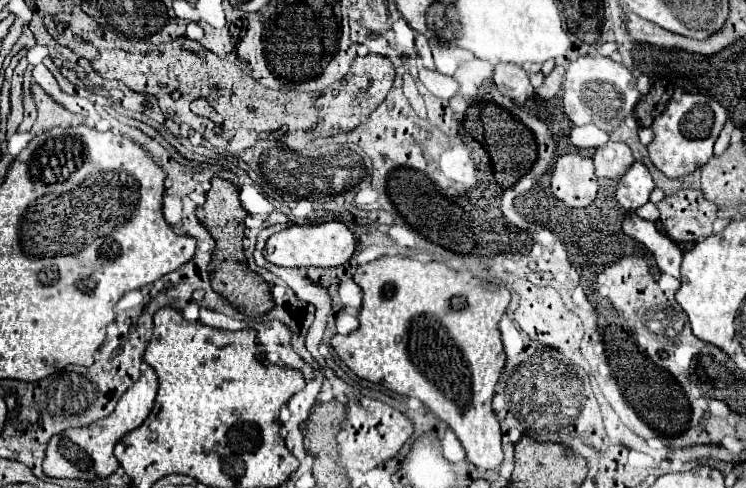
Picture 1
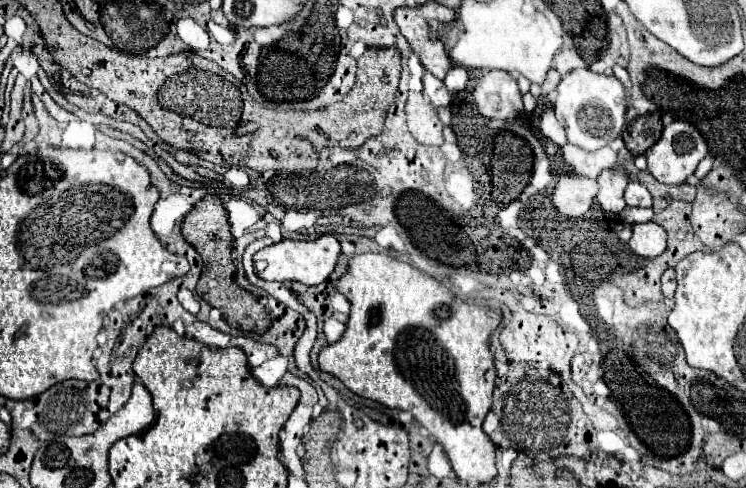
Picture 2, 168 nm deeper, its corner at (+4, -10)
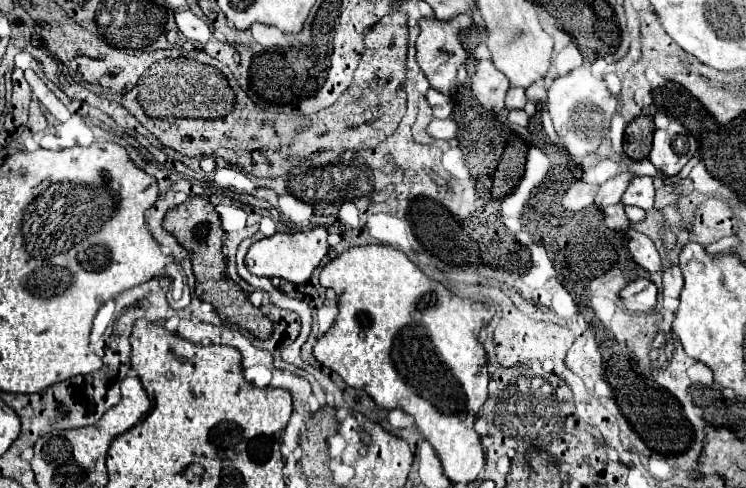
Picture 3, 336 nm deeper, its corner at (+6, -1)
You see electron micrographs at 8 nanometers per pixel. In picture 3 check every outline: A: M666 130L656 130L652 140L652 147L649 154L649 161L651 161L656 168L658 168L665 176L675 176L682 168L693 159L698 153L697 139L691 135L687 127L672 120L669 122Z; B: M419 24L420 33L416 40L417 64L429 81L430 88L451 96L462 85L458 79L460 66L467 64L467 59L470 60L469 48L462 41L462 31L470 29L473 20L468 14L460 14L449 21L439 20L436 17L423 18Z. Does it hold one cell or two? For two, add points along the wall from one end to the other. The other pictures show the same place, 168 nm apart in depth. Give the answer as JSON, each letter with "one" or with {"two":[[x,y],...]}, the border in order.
{"A":"one","B":"one"}

